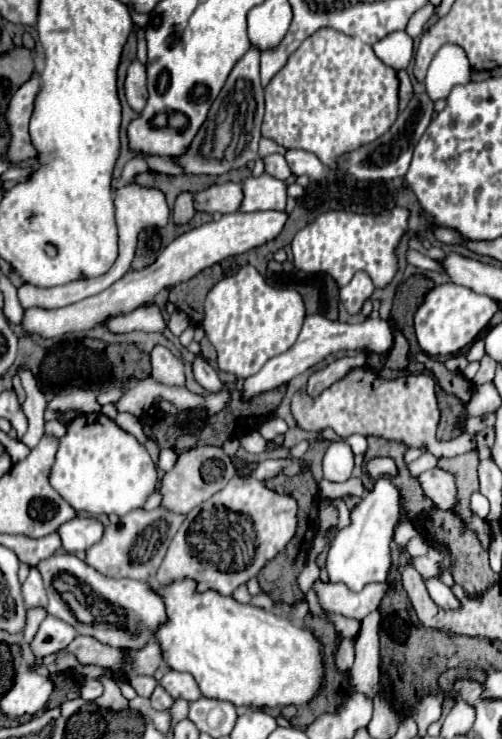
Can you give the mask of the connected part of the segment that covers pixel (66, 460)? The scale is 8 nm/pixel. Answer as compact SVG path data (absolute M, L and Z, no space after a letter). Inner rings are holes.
M99 413L93 417L81 415L67 427L67 435L59 439L59 451L49 481L79 513L125 515L133 509L141 509L155 491L157 469L147 449L133 435Z

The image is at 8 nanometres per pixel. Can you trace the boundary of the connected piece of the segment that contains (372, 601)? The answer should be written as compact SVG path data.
M315 583L315 591L323 609L357 621L363 621L375 609L375 605L379 605L387 589L389 587L385 583L371 583L363 591L355 593L341 583Z

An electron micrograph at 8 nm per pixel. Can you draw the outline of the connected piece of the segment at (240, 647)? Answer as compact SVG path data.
M193 579L159 585L155 591L161 595L167 609L167 621L161 623L155 633L155 639L163 651L163 661L175 671L191 673L203 697L229 701L235 707L285 707L305 705L319 691L319 683L323 679L321 643L309 629L261 607L219 595L217 591L199 593Z

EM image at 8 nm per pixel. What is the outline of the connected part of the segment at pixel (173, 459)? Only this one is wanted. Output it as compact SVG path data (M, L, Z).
M163 449L161 457L159 457L159 467L163 471L171 471L175 467L175 463L177 463L177 457L179 457L179 453L175 449Z

